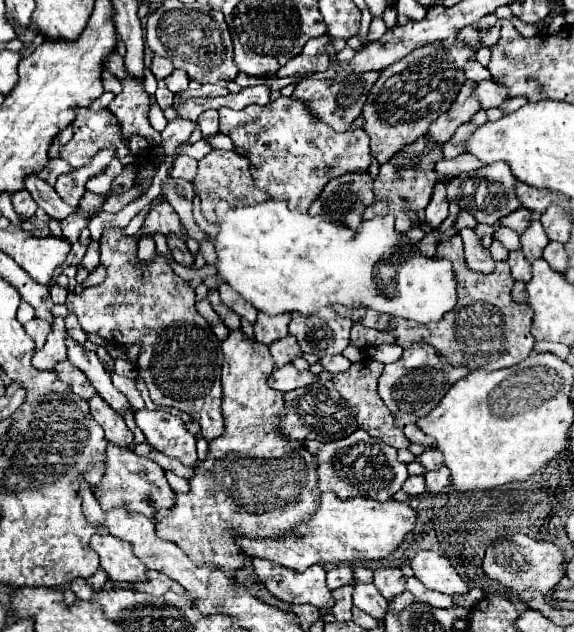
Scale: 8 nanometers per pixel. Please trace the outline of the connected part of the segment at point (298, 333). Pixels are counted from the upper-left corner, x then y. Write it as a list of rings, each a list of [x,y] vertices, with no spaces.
[[[324,306],[312,316],[294,314],[288,328],[302,352],[322,358],[326,354],[340,354],[348,346],[352,320],[336,314],[330,306]]]

